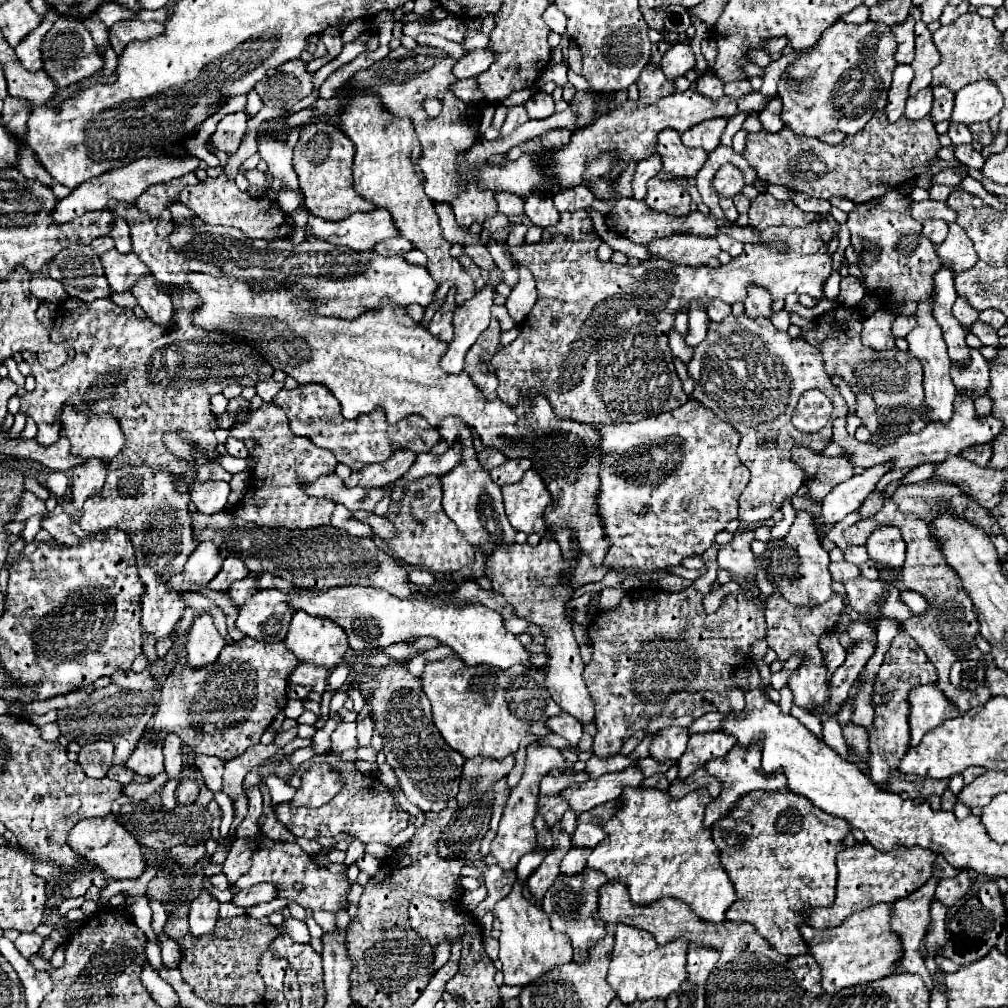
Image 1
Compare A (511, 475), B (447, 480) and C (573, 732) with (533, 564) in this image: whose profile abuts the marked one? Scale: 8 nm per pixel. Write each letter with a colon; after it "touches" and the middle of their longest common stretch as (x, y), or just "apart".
A: apart
B: touches (500, 546)
C: touches (573, 716)

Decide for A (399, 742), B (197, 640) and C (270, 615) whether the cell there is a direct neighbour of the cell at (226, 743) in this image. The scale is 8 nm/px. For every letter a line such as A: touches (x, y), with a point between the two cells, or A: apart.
A: apart
B: touches (209, 663)
C: touches (262, 641)

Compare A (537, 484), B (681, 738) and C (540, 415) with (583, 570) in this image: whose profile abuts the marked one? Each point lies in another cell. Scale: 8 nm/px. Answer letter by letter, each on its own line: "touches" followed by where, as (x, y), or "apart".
A: apart
B: apart
C: touches (591, 559)

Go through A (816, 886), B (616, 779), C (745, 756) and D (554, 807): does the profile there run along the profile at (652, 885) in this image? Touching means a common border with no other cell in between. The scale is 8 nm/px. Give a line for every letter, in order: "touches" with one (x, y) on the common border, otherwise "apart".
A: touches (730, 881)
B: touches (628, 787)
C: touches (704, 814)
D: apart

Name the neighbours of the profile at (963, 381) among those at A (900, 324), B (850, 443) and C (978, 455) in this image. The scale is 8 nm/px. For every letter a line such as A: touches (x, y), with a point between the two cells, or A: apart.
A: apart
B: touches (966, 393)
C: apart

